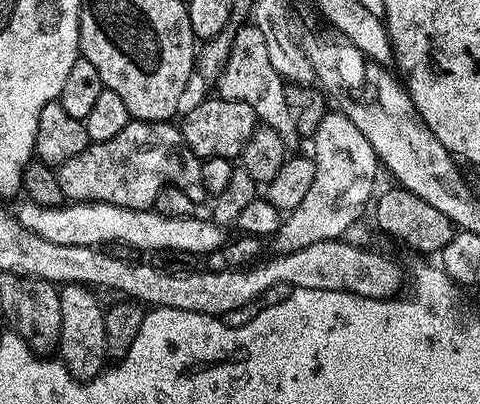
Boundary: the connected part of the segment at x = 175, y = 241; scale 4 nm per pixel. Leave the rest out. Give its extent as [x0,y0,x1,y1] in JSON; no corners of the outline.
[17,200,225,256]

